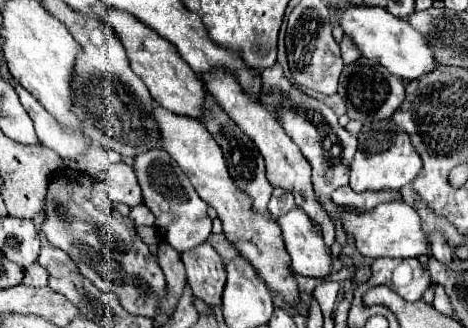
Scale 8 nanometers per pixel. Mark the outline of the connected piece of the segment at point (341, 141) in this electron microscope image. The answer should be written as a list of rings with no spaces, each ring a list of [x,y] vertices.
[[[280,64],[258,72],[262,90],[260,90],[260,104],[276,116],[284,132],[296,142],[302,156],[308,158],[312,166],[312,186],[316,196],[332,196],[334,190],[348,184],[350,164],[356,154],[356,138],[338,124],[336,114],[322,104],[320,100],[300,92],[282,72]]]

